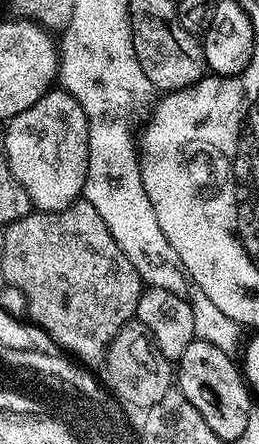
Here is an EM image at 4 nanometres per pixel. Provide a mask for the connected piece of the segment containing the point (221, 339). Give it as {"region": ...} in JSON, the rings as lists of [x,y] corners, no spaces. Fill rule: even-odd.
{"region":[[[58,50],[58,82],[67,94],[82,104],[82,112],[86,112],[88,121],[88,171],[83,201],[94,204],[94,212],[106,220],[110,236],[114,236],[118,248],[126,252],[126,260],[134,264],[141,283],[145,287],[166,288],[166,292],[174,292],[186,299],[194,314],[196,338],[235,355],[242,346],[240,323],[230,320],[226,312],[220,311],[210,301],[210,296],[206,296],[206,292],[202,292],[202,288],[195,285],[184,271],[178,252],[174,252],[174,248],[170,248],[170,240],[162,236],[150,196],[146,196],[146,188],[142,188],[138,144],[132,140],[128,117],[132,114],[136,94],[149,93],[150,87],[134,50]]]}

